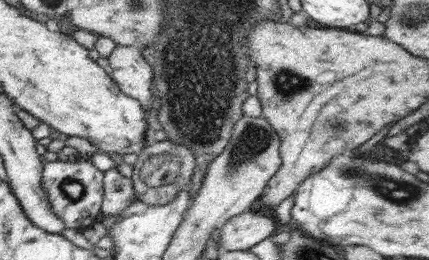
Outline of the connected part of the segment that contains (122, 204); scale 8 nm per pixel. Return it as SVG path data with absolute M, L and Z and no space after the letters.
M116 167L104 172L104 214L120 215L131 205L135 193L131 178L124 177Z

